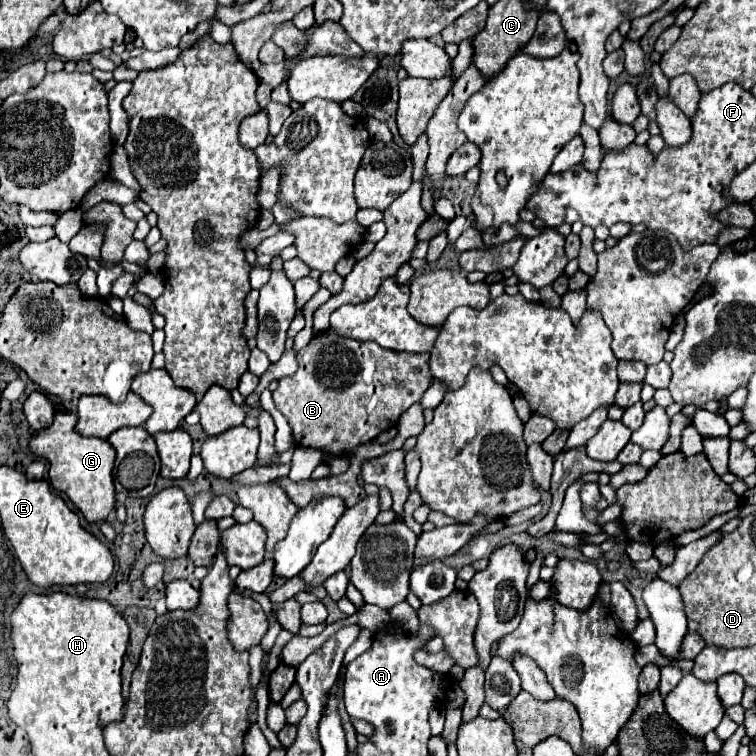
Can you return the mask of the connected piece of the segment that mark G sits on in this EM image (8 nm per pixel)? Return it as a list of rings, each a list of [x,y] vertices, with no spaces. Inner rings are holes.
[[[57,410],[53,424],[39,430],[29,438],[29,450],[51,462],[49,480],[55,490],[61,490],[69,500],[83,512],[89,522],[107,520],[109,512],[115,508],[115,486],[113,486],[113,464],[115,452],[107,440],[87,438],[75,432],[77,416],[67,410]]]

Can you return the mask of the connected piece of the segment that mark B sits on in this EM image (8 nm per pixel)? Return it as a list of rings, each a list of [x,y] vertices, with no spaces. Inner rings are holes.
[[[323,332],[313,336],[313,340],[297,354],[297,372],[279,380],[279,388],[273,392],[277,410],[287,418],[293,428],[293,438],[305,448],[315,448],[335,456],[349,456],[361,444],[367,444],[377,438],[383,430],[397,426],[399,416],[431,386],[431,368],[429,354],[411,354],[411,352],[393,352],[383,350],[377,344],[357,342],[341,338],[333,332]]]

